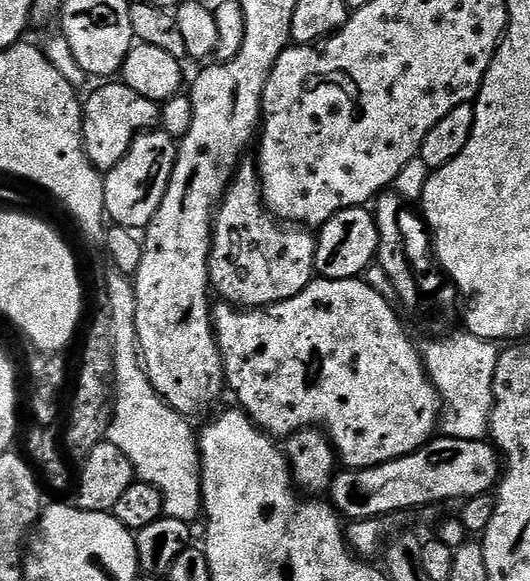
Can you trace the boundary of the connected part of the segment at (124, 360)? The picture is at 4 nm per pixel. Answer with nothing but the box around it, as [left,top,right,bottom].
[107,299,202,525]

